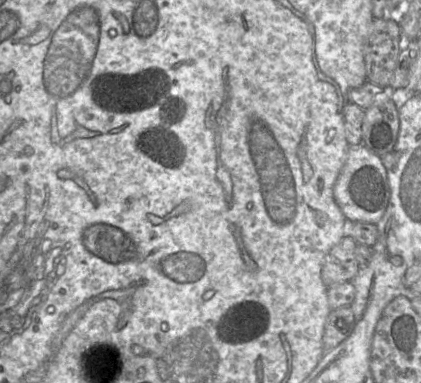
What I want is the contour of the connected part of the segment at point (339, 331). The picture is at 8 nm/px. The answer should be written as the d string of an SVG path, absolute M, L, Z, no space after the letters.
M350 306L332 309L325 322L324 350L331 350L343 342L351 334L354 325L355 318Z

